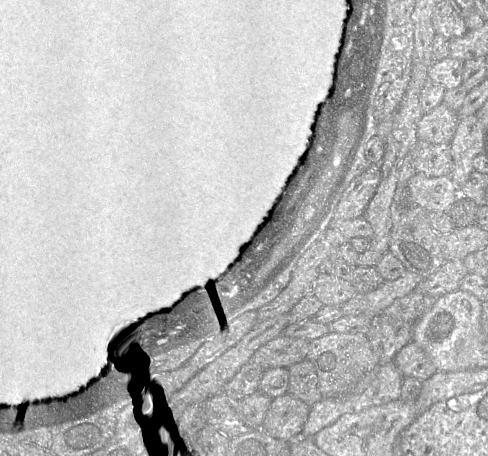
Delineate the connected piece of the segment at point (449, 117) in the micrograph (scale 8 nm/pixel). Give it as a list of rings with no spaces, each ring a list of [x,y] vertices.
[[[443,102],[428,113],[424,113],[417,127],[418,140],[433,144],[450,144],[459,118]]]

